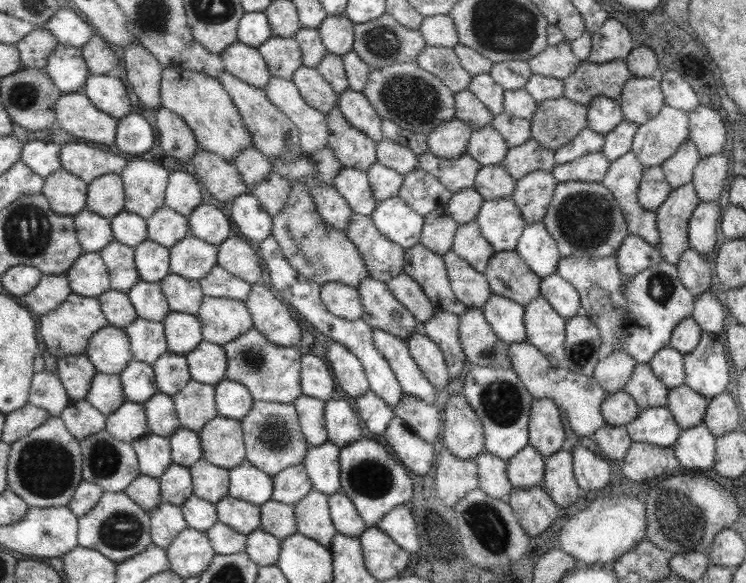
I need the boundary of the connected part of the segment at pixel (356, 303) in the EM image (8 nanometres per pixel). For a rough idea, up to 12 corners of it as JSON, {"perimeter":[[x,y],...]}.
{"perimeter":[[343,282],[322,285],[332,314],[349,321],[365,310],[355,287]]}

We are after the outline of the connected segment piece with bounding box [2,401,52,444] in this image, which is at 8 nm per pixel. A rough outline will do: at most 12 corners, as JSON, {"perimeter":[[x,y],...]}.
{"perimeter":[[29,401],[6,416],[2,441],[13,444],[51,417]]}

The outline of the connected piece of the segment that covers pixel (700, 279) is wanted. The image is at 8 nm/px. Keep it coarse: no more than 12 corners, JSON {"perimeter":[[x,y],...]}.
{"perimeter":[[685,250],[676,262],[679,282],[694,296],[708,290],[711,265]]}

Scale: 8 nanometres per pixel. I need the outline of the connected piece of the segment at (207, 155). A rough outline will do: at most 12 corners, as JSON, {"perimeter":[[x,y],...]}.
{"perimeter":[[199,150],[197,179],[220,204],[250,190],[235,162]]}

